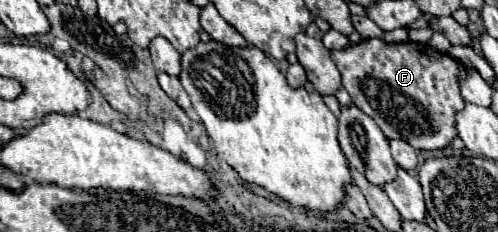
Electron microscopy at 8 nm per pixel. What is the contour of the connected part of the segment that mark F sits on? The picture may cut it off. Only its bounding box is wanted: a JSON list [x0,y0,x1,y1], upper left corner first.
[331,39,467,149]

